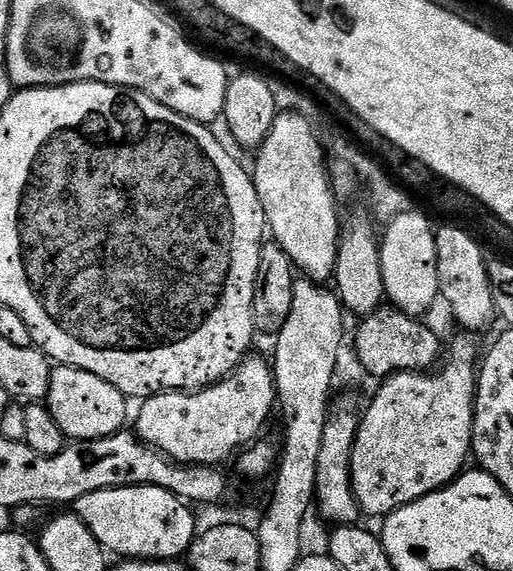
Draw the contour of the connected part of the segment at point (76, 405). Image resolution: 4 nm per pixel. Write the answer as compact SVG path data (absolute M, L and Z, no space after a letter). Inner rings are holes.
M53 367L46 403L50 414L54 414L54 422L58 422L58 426L62 426L65 437L72 442L113 436L115 432L121 431L125 427L124 419L128 416L129 401L118 389L110 386L110 382L98 378L98 374L90 374L86 370L77 368Z

